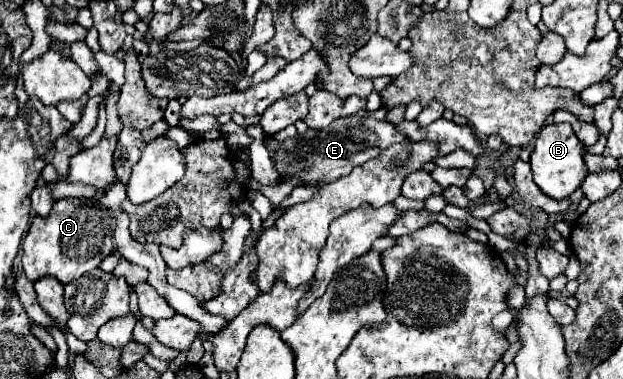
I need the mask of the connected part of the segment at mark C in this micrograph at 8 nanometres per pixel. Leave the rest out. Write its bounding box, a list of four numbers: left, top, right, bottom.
[22,198,112,284]

